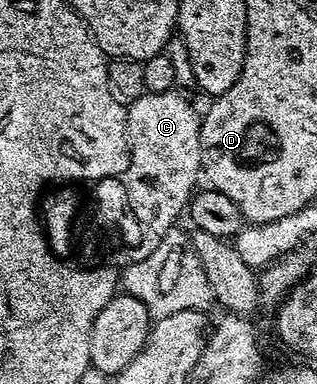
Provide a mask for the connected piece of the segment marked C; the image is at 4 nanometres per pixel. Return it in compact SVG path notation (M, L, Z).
M175 88L167 90L166 92L158 92L157 94L145 93L138 100L134 100L134 104L130 104L126 107L126 113L124 116L124 131L128 137L128 169L123 175L124 178L124 190L128 193L128 202L126 198L126 206L132 209L132 214L136 217L136 222L145 230L148 234L153 236L159 236L167 232L167 230L173 229L177 225L176 222L187 211L188 202L192 198L194 191L197 189L198 183L202 178L202 171L200 168L200 119L201 115L196 114L196 110L192 107L192 102L187 93L181 92Z

